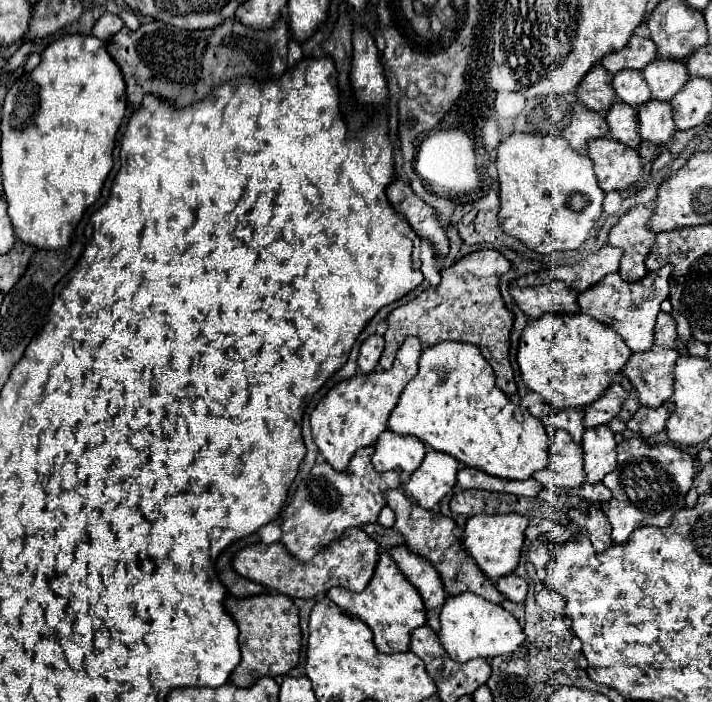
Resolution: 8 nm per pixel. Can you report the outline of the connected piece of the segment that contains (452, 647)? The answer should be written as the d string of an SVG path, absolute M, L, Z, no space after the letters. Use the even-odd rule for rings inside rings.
M460 593L444 601L444 607L440 613L438 637L448 657L458 663L466 663L474 657L492 659L496 655L508 655L516 651L526 639L522 627L508 611L504 611L500 605L494 605L482 599L476 593Z

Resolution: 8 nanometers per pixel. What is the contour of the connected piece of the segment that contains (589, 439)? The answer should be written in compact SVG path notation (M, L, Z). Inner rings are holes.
M608 425L586 429L582 437L584 471L588 483L600 483L616 467L616 439Z

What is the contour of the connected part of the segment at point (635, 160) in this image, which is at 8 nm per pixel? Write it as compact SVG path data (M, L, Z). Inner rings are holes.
M600 137L588 143L588 157L594 161L594 173L602 191L620 191L638 181L642 161L636 149L624 147L620 141Z

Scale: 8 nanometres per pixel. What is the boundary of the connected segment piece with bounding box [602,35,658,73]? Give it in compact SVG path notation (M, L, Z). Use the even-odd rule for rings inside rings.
M632 35L628 45L620 51L614 51L612 55L606 55L602 59L602 65L610 73L616 73L622 69L642 69L644 65L648 65L656 57L658 55L656 55L656 47L654 47L652 39Z

